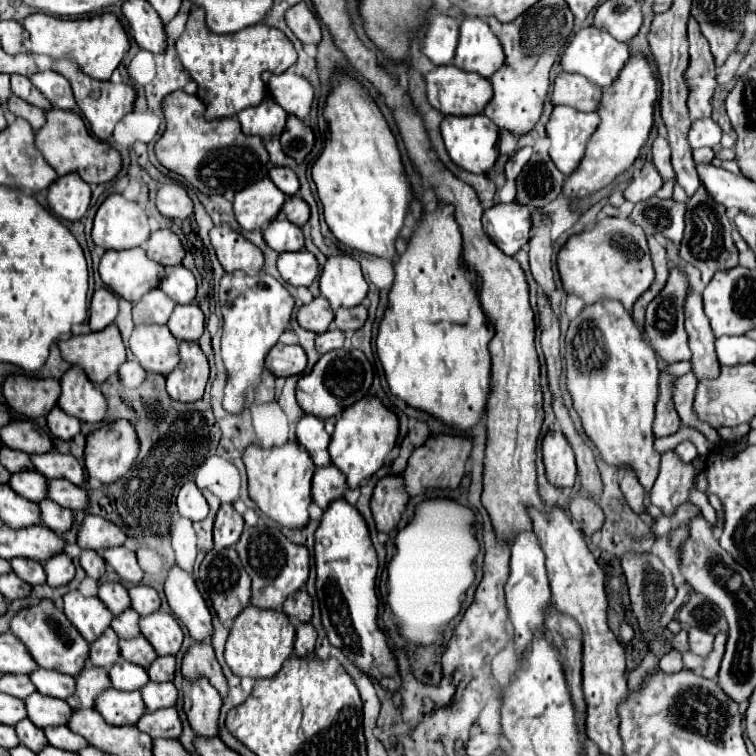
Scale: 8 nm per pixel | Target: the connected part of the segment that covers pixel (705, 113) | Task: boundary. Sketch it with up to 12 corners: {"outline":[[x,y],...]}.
{"outline":[[690,17],[690,121],[712,115],[716,65],[700,27]]}

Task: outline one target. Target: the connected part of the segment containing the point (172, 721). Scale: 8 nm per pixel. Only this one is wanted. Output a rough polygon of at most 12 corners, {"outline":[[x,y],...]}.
{"outline":[[174,707],[146,711],[136,727],[150,737],[178,739]]}

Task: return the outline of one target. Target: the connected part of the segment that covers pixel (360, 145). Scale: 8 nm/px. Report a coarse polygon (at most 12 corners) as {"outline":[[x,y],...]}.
{"outline":[[358,81],[324,107],[312,167],[342,245],[392,259],[410,203],[396,137]]}

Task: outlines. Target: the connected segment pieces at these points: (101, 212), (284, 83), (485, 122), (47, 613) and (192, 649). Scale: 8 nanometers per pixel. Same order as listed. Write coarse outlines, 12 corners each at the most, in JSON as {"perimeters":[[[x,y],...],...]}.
{"perimeters":[[[118,193],[94,217],[94,245],[134,249],[148,237],[148,217]],[[292,71],[272,75],[268,91],[286,113],[308,119],[314,87]],[[486,115],[444,117],[450,159],[486,173],[498,131]],[[52,599],[18,611],[10,633],[40,667],[74,677],[88,643]],[[196,641],[182,659],[188,681],[208,677],[222,697],[226,677],[210,641]]]}

